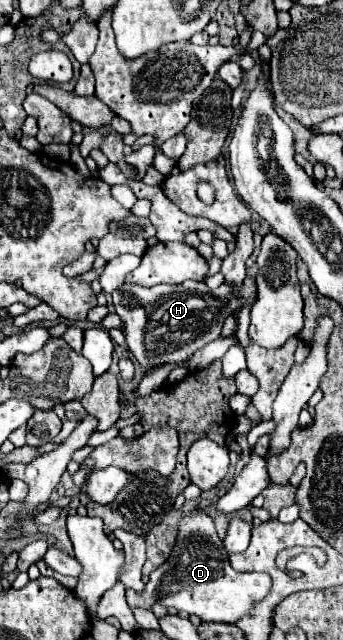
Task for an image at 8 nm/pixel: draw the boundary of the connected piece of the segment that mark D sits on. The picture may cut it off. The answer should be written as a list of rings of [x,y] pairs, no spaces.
[[[194,510],[180,518],[176,544],[170,552],[170,558],[150,574],[146,590],[142,594],[126,590],[126,598],[130,608],[150,608],[154,602],[160,602],[166,608],[196,614],[204,622],[234,624],[240,620],[240,616],[244,616],[244,612],[252,608],[254,602],[262,600],[268,590],[268,574],[244,574],[236,572],[230,566],[228,552],[224,550],[224,542],[216,534],[212,518],[202,510]]]

